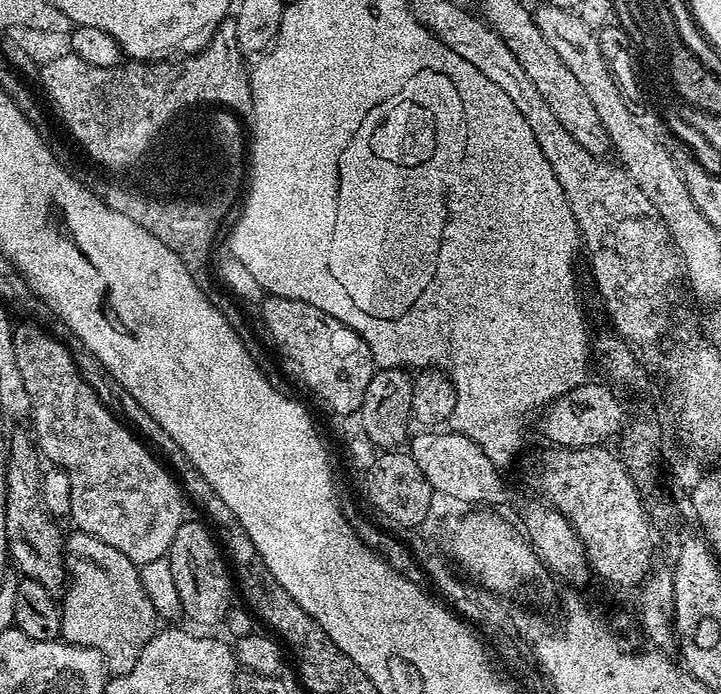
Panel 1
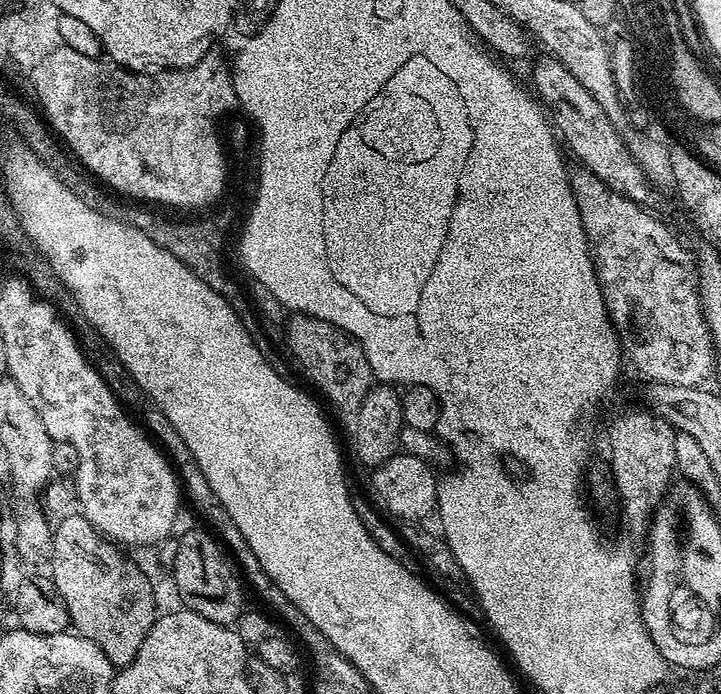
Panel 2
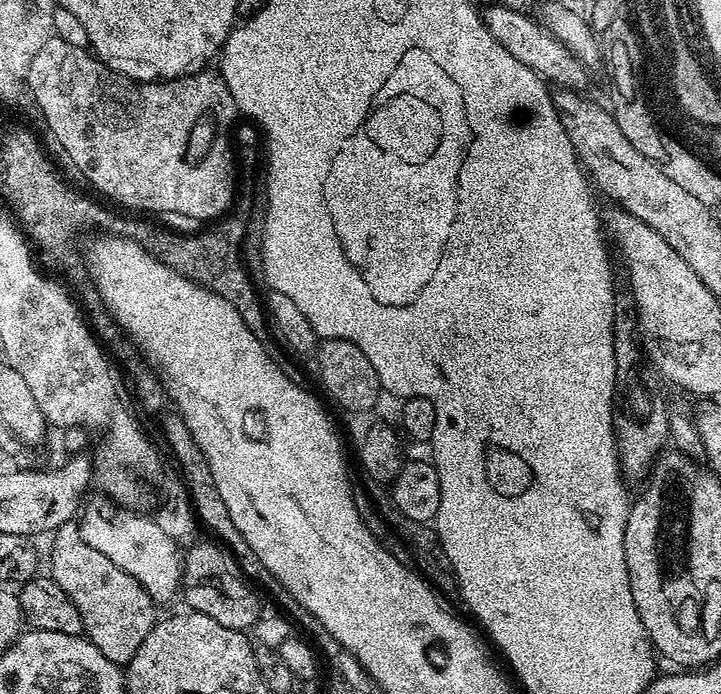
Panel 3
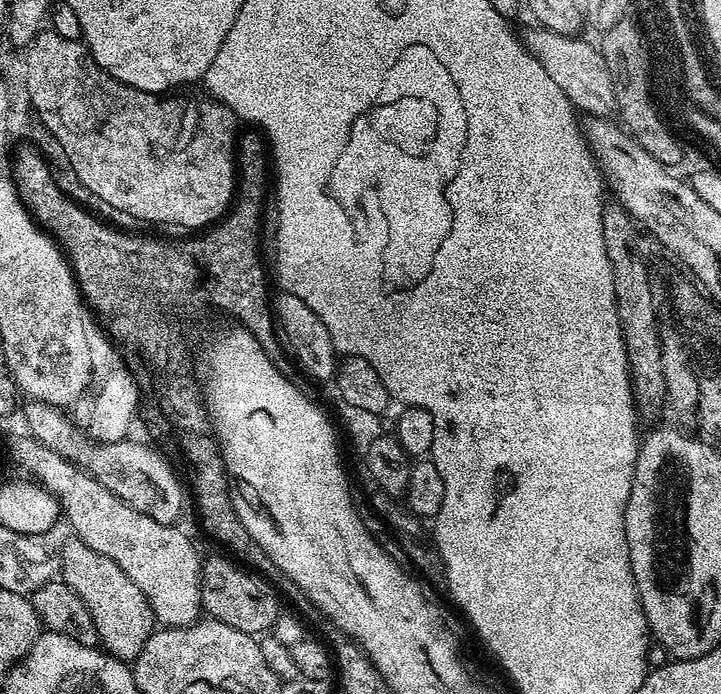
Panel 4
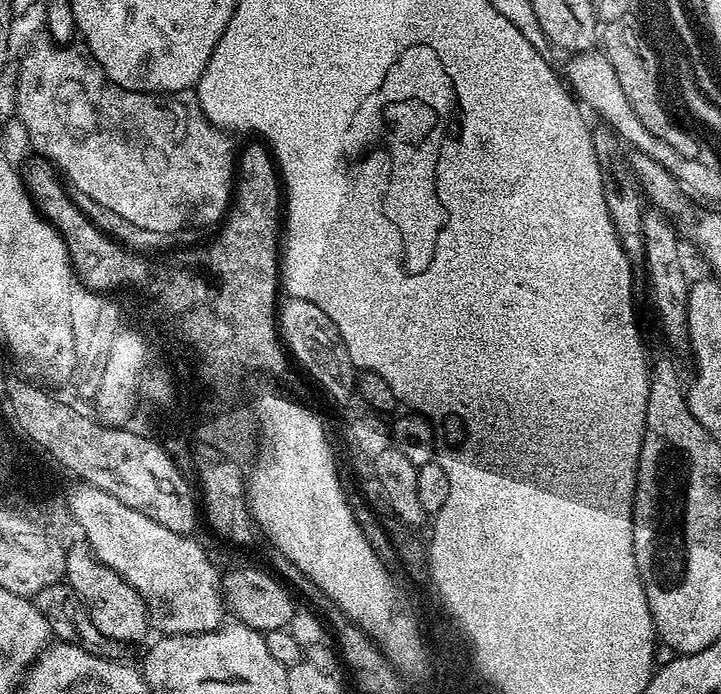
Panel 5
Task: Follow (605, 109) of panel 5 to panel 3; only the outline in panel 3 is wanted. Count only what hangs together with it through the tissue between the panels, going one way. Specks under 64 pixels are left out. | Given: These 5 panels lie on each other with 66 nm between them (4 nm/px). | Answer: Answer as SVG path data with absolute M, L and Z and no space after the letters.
M496 2L488 9L483 9L482 15L486 30L490 30L494 38L498 38L498 44L506 46L506 50L510 50L510 54L514 54L518 62L530 66L530 70L543 76L545 81L554 86L557 84L555 87L560 90L584 90L587 86L589 69L577 56L570 54L570 50L566 50L566 46L562 46L558 38L550 35L539 19L532 17L531 20L528 14L510 10L503 2Z

